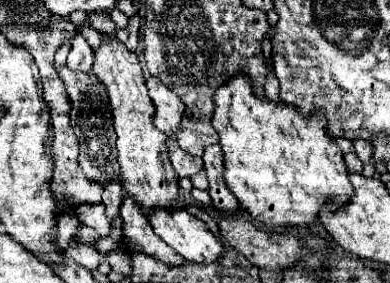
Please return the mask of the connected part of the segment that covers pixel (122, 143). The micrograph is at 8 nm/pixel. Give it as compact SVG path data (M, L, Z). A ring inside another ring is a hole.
M101 34L101 46L94 52L93 70L109 94L109 106L113 114L113 128L117 132L117 160L121 166L123 190L131 194L147 214L149 208L169 208L177 202L179 186L177 174L169 162L167 138L153 124L153 102L149 100L141 62L137 52L129 50L117 36Z

